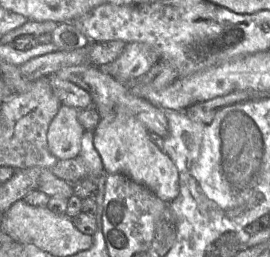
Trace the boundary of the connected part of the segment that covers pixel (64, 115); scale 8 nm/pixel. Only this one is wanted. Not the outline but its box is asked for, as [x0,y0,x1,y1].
[47,105,84,160]

